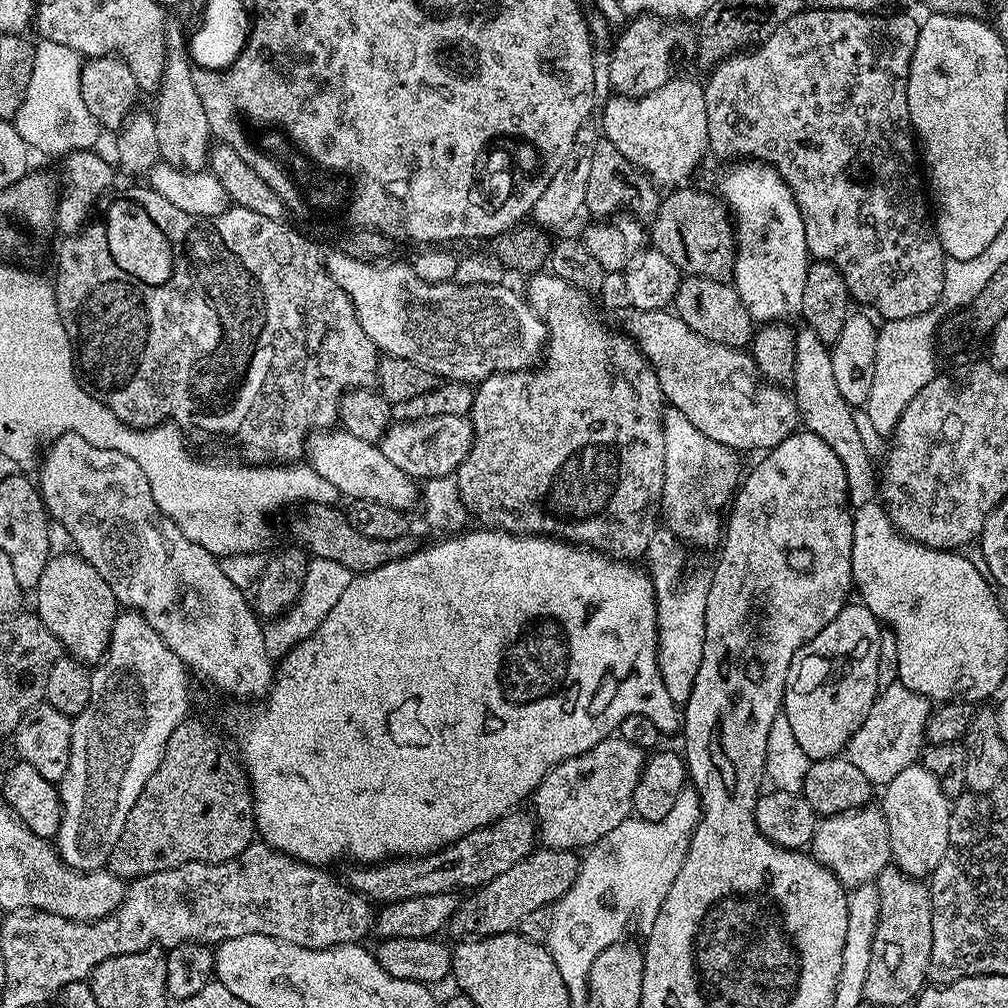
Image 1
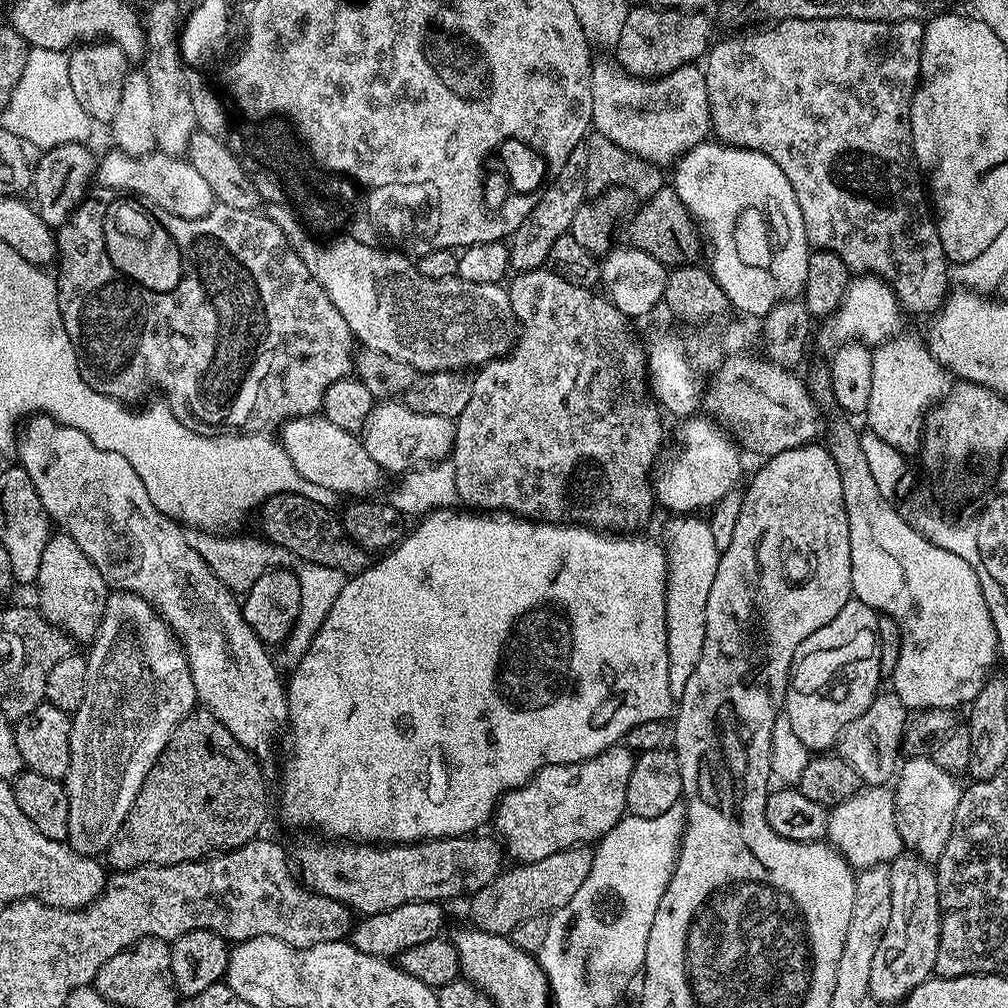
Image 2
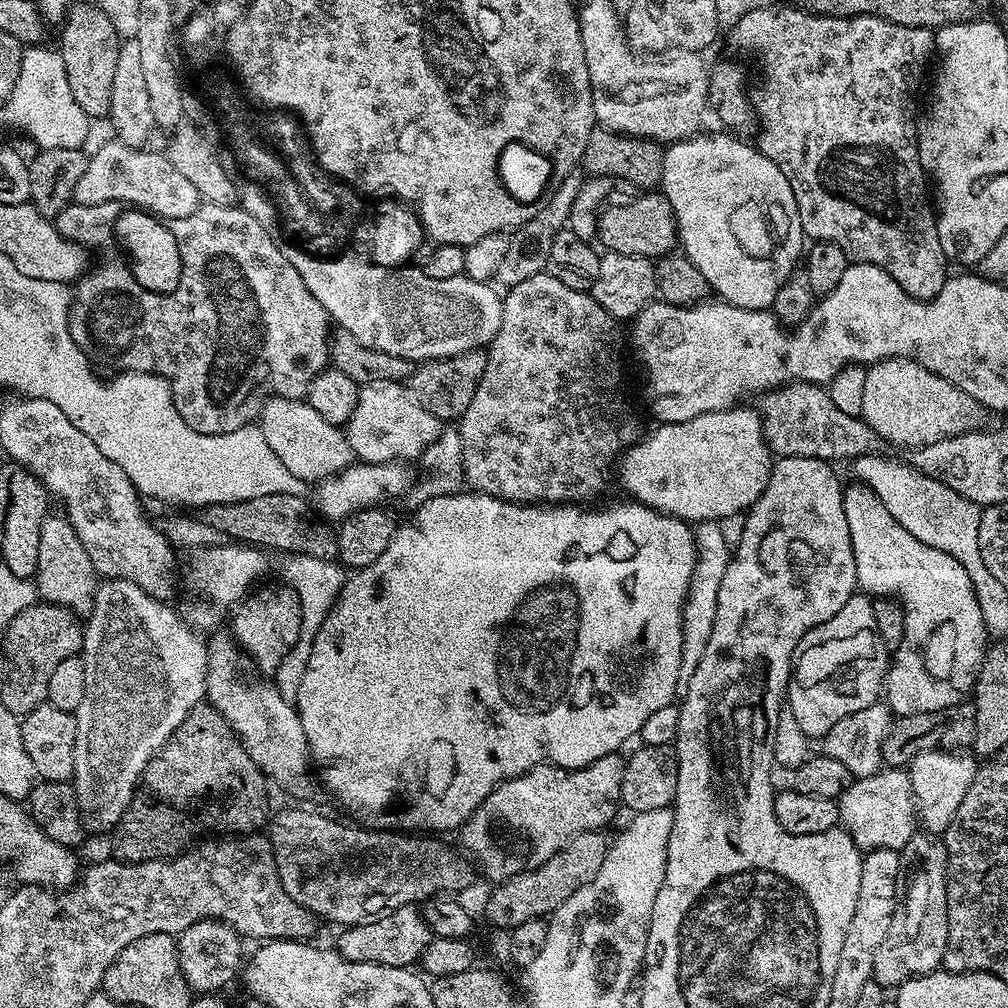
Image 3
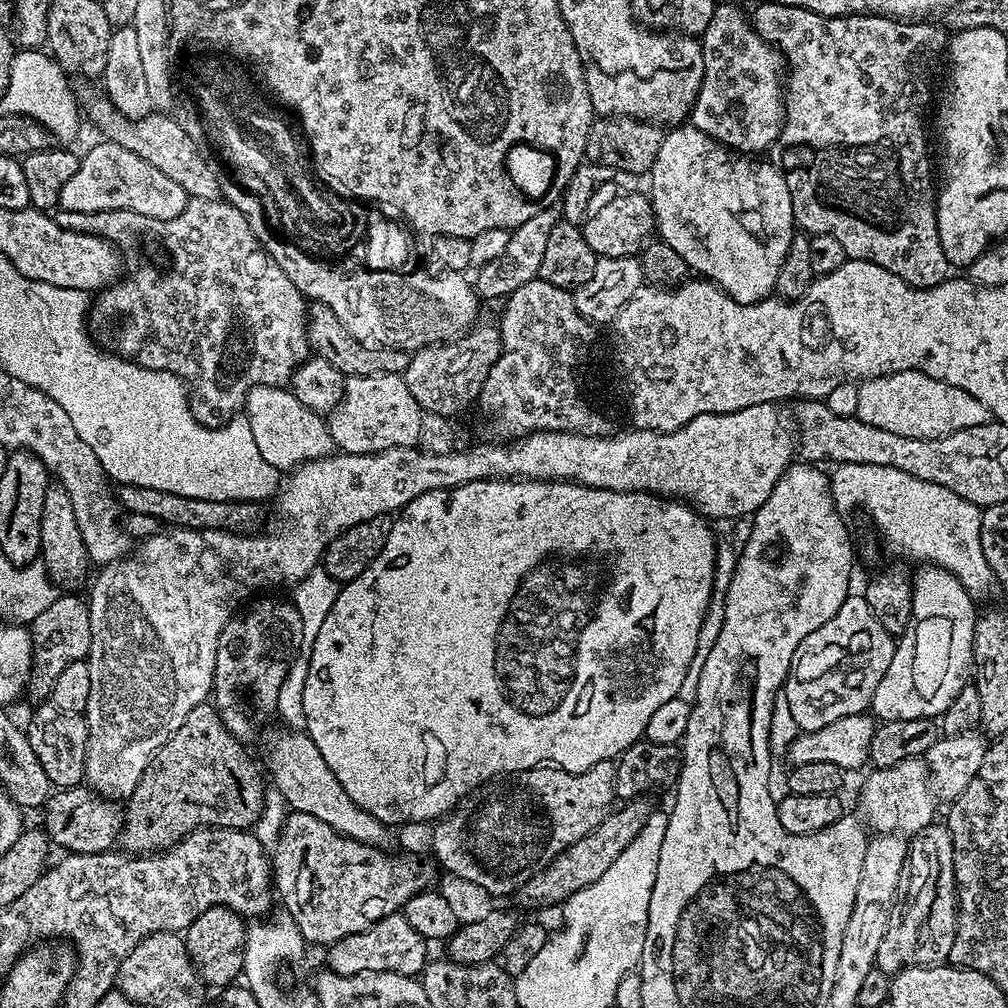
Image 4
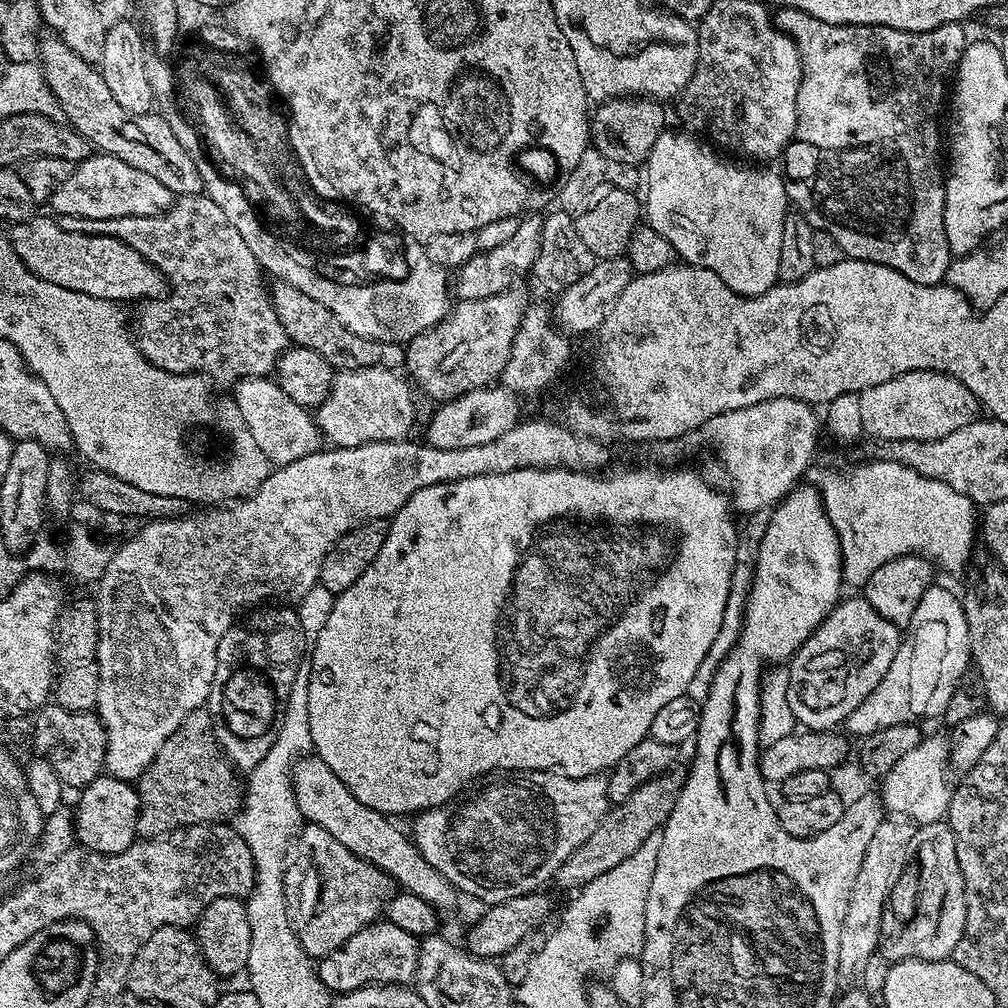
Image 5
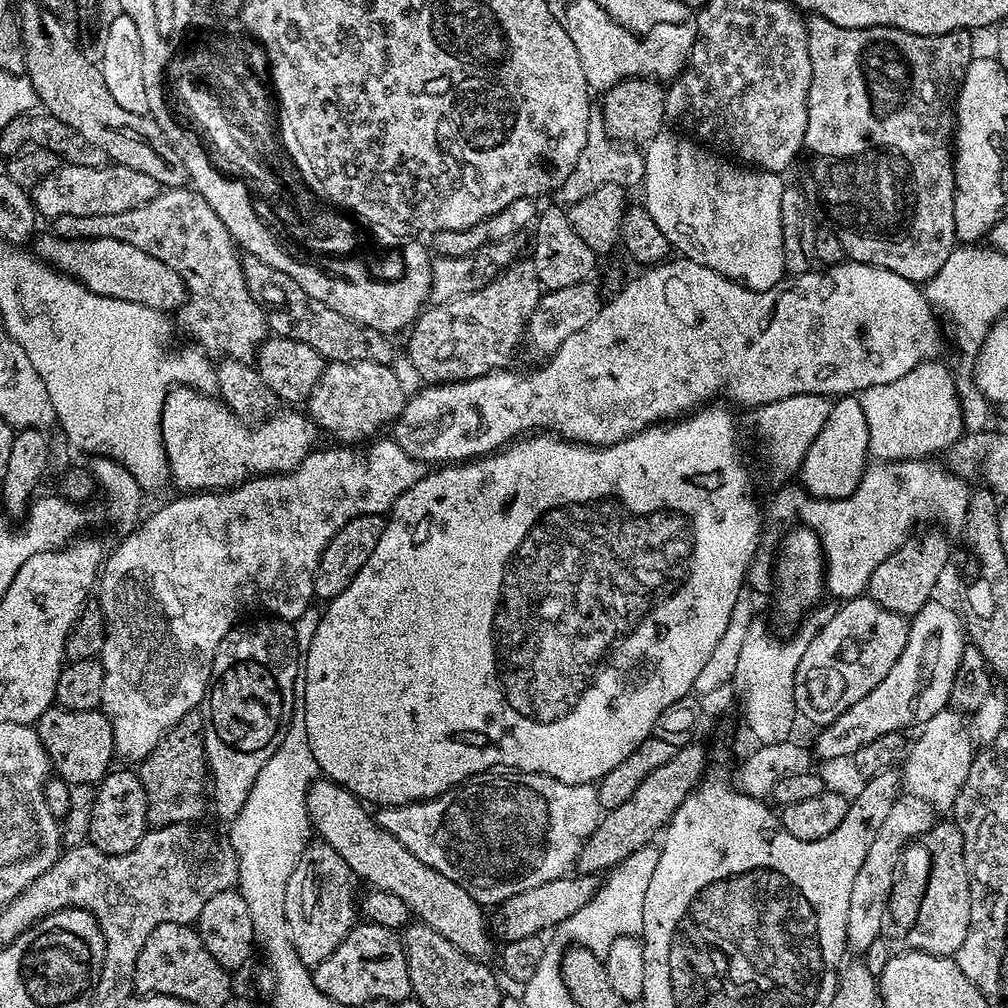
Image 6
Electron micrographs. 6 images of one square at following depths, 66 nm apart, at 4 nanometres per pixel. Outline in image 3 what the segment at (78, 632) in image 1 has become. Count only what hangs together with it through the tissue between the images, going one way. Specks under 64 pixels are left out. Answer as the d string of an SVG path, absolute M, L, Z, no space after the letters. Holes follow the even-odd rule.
M50 514L42 522L42 538L38 538L38 571L34 583L39 599L49 604L62 604L77 614L92 611L92 598L98 587L98 574L86 554L86 546L78 538L78 530L63 514Z

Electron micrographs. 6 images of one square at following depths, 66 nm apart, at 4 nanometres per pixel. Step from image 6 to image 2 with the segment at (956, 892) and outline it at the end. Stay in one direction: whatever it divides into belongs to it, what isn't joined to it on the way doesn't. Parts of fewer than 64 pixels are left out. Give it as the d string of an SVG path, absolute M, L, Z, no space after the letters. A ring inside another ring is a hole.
M901 854L888 864L890 870L890 922L870 969L868 994L881 1005L899 1005L936 971L940 941L940 899L935 867L915 854Z

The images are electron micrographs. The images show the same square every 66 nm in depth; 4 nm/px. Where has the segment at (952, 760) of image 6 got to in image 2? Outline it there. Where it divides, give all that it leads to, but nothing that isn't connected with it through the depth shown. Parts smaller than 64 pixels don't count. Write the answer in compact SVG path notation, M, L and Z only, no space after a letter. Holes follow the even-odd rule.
M865 785L846 801L833 805L828 815L827 839L833 847L843 853L844 860L854 870L866 869L876 864L891 863L891 860L901 855L904 850L897 830L896 799L893 789L887 785Z

